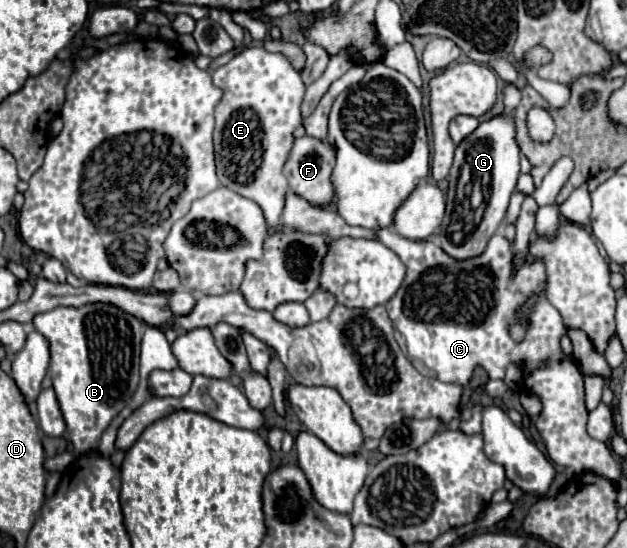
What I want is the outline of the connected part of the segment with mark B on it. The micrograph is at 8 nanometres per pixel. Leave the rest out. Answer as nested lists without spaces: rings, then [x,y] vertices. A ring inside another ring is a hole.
[[[94,303],[82,307],[56,307],[50,313],[38,313],[34,317],[34,327],[50,343],[50,367],[52,389],[56,393],[60,411],[64,415],[68,439],[76,455],[90,453],[96,449],[100,435],[108,429],[112,419],[130,403],[138,387],[138,361],[140,361],[140,341],[142,341],[142,321],[126,315],[114,305]]]

